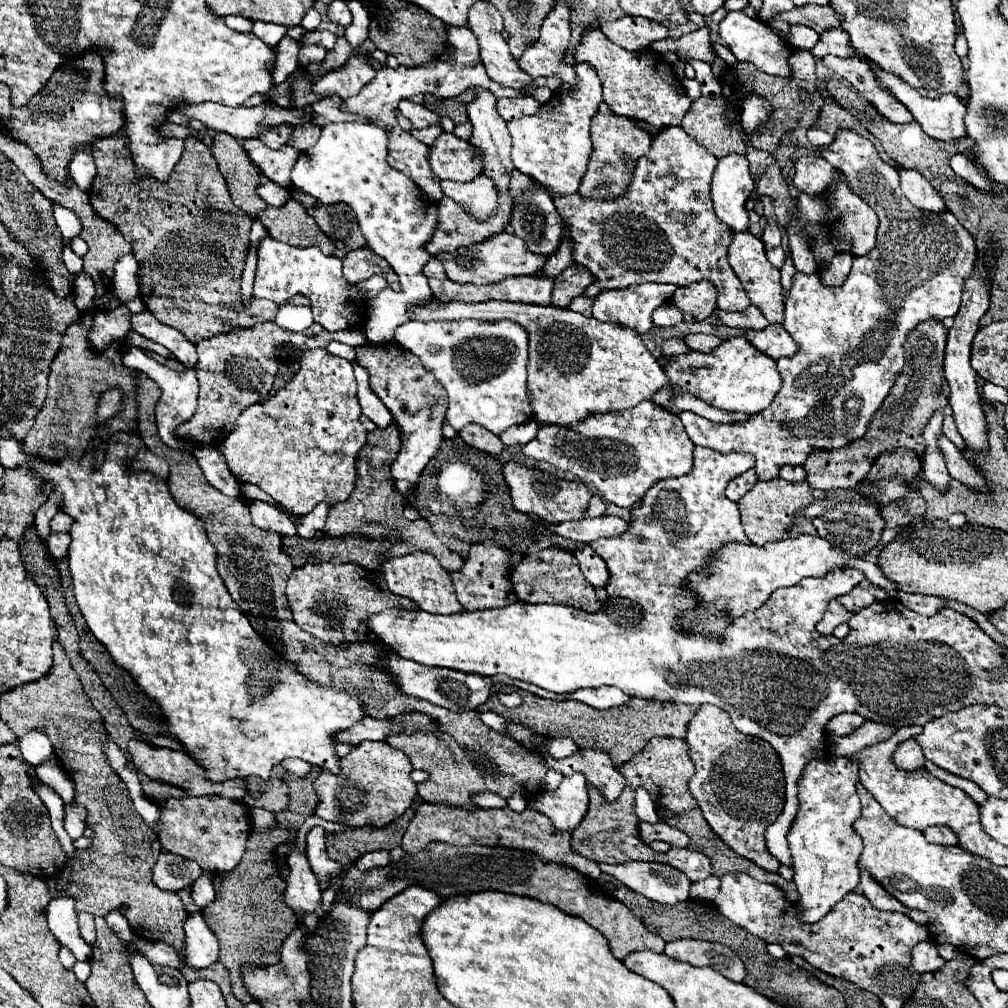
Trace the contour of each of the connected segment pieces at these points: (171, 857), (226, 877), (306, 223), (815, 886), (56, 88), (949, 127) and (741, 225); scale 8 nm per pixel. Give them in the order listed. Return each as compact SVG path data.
M161 852L151 870L151 880L161 890L179 892L185 886L193 884L201 876L201 872L203 870L197 866L197 862L189 862L169 852Z
M313 768L311 774L303 780L291 778L289 784L289 806L275 814L277 828L275 830L253 830L247 840L247 850L241 858L241 862L229 870L229 872L217 872L213 874L215 884L215 900L201 912L203 920L211 928L211 932L219 940L219 962L229 970L231 974L231 988L239 1002L249 1004L253 998L249 998L239 968L241 966L269 966L277 964L281 958L281 944L287 940L287 936L297 926L297 916L293 908L289 908L283 900L287 884L277 876L277 864L275 864L275 846L283 844L289 836L287 828L299 828L309 814L315 812L315 790L313 790L313 776L317 776L321 770Z
M289 200L281 208L267 206L261 214L261 222L275 240L287 242L291 246L319 246L319 250L327 256L331 256L335 250L307 210L295 200Z
M827 758L827 760L813 760L807 768L803 778L799 780L799 802L801 810L797 814L797 820L793 822L789 830L789 846L793 854L793 882L797 886L797 908L799 916L797 920L803 924L815 924L819 922L845 894L853 892L859 884L859 856L863 850L861 838L853 830L853 822L861 814L861 804L857 798L855 784L857 778L857 764L849 762L847 758Z
M89 52L77 62L57 70L37 96L31 96L25 106L13 108L9 122L1 122L1 130L5 130L11 140L29 146L39 158L43 172L61 184L71 180L69 162L73 160L75 146L93 144L97 138L109 138L121 130L121 102L113 102L113 98L105 94L103 76L101 58Z
M871 64L871 70L879 82L879 86L883 90L887 90L893 98L897 98L911 114L913 118L921 124L923 132L929 134L931 138L939 138L939 140L957 140L957 138L965 138L965 124L963 124L963 116L965 116L965 104L959 100L957 94L945 94L941 98L927 98L921 96L913 86L909 86L903 78L899 78L893 72L887 72L883 68L879 68L877 64Z
M730 154L720 160L711 183L713 210L733 232L743 232L749 226L745 202L753 194L755 181L745 156Z

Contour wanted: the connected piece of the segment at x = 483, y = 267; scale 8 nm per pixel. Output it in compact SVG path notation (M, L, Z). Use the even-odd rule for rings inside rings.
M507 232L495 234L493 238L489 238L489 242L481 242L479 246L461 248L449 254L437 254L435 258L445 266L447 278L457 284L493 284L509 276L535 274L545 264L545 258L541 258L541 254L533 254L525 250L525 242L521 242L521 238L517 238L515 234L507 234Z

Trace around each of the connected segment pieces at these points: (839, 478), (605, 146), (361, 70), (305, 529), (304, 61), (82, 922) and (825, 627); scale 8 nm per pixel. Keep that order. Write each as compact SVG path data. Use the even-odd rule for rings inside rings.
M925 322L925 326L919 326L905 342L905 372L899 374L893 390L883 400L881 408L877 410L865 438L851 442L845 446L845 450L829 450L809 456L809 462L805 462L807 482L813 488L819 490L831 490L831 488L857 488L861 480L869 474L873 462L877 456L885 452L895 452L897 448L909 448L913 450L921 460L925 456L925 440L923 440L923 428L927 420L933 416L937 408L945 414L945 432L951 442L963 442L961 434L957 434L957 426L953 422L953 414L949 408L949 400L941 392L943 384L943 354L945 354L945 338L947 330L941 322Z
M599 112L591 122L591 140L593 140L593 154L585 178L581 182L579 194L583 198L617 198L617 194L625 192L629 174L633 174L633 166L649 150L651 134L639 128L637 122L631 118Z
M359 52L359 54L353 54L353 56L347 60L345 68L327 72L327 74L313 86L313 90L321 92L321 94L335 92L335 94L339 94L341 98L347 98L347 96L357 94L371 78L375 78L375 70L373 70L373 68L369 66L369 62L367 62L367 52Z
M321 504L321 506L315 506L315 510L311 510L309 514L293 520L297 526L297 536L299 538L313 538L315 532L323 530L325 520L327 520L327 512L329 512L329 506Z
M309 44L309 46L305 46L305 48L301 48L298 54L298 67L305 68L311 62L317 62L317 60L323 60L327 56L327 52L325 52L325 48L321 46L321 44Z
M80 912L78 917L79 934L81 934L81 938L83 938L89 946L93 946L93 942L95 942L95 924L93 924L93 916L86 912Z
M833 600L833 602L829 604L823 620L817 624L817 632L821 632L821 634L831 634L835 626L839 626L839 624L843 624L843 622L849 622L851 616L853 616L853 614L849 614L849 610L845 610L837 600Z

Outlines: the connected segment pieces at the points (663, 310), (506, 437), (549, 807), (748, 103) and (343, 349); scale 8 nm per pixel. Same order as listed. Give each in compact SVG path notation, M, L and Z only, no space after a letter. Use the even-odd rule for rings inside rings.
M665 302L665 306L659 306L655 312L653 312L653 324L655 326L677 326L677 322L681 320L681 312L677 310L677 306L673 306L671 302Z
M529 420L521 426L511 426L499 438L505 446L513 446L513 444L527 444L535 434L537 434L537 422Z
M581 774L563 778L561 786L555 792L537 794L533 800L529 800L529 808L547 814L559 830L569 832L573 832L579 826L581 816L585 816L587 804L589 794L585 778L581 778Z
M751 94L751 98L743 102L741 112L741 122L745 130L755 132L765 120L769 120L769 104L763 98L755 98L755 94Z
M330 342L327 346L328 352L333 355L339 356L341 358L345 358L349 361L354 361L356 350L355 347L349 346L340 342Z

